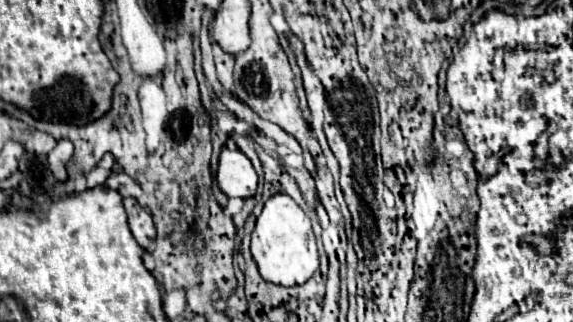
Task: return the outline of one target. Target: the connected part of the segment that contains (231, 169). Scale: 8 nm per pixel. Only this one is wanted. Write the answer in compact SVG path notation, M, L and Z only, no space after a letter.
M223 147L221 157L219 157L217 181L219 181L221 191L227 197L249 199L257 193L257 171L239 149L231 151Z

